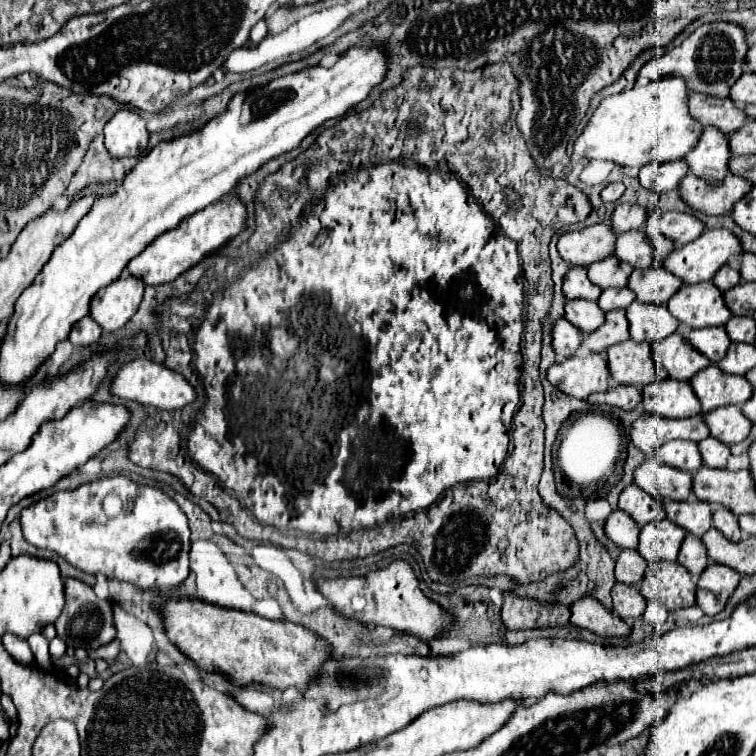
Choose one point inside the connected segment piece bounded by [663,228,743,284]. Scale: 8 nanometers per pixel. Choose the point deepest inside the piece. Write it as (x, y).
(698, 261)

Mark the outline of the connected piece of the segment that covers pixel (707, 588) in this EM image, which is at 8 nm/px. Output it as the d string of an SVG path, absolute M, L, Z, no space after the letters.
M709 562L697 582L697 604L707 616L719 614L733 590L737 588L741 576L735 574L729 566L719 566L717 562Z

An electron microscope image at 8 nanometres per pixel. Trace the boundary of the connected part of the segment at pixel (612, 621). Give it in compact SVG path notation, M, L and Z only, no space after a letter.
M579 598L571 606L571 624L579 628L587 628L599 636L627 636L631 626L607 610L597 598Z

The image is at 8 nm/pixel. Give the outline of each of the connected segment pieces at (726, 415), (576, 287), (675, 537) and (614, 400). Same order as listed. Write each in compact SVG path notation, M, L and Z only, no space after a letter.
M723 406L723 408L715 408L711 414L703 414L711 436L725 442L725 444L737 444L741 440L745 440L751 432L751 422L747 422L747 418L743 418L743 412L739 406Z
M577 266L577 268L571 268L565 274L563 292L565 292L565 298L567 300L573 300L573 298L597 300L599 294L601 294L601 288L599 286L593 286L593 282L587 278L587 268Z
M667 518L661 522L649 522L641 528L637 550L647 562L675 560L685 536L687 534L683 534L677 526L671 526Z
M615 384L607 392L591 394L587 398L587 402L591 402L591 404L611 404L611 406L617 406L623 410L633 410L641 400L643 400L643 394L639 388L623 386L623 384Z

